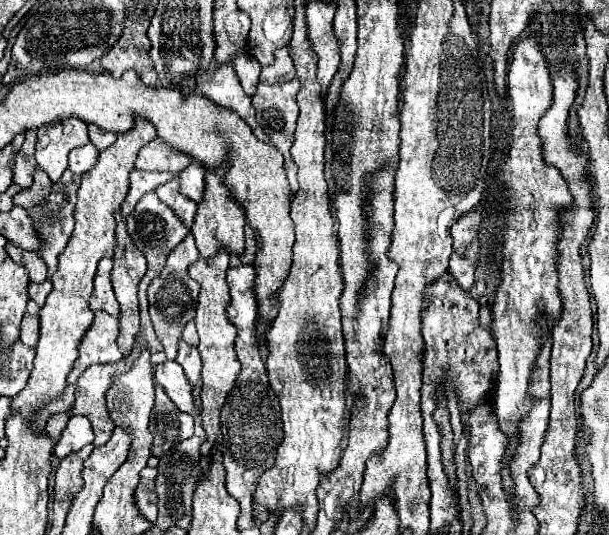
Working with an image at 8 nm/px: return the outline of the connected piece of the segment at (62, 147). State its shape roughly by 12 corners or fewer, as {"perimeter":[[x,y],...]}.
{"perimeter":[[72,117],[40,127],[38,167],[58,181],[68,153],[86,145],[86,123]]}

